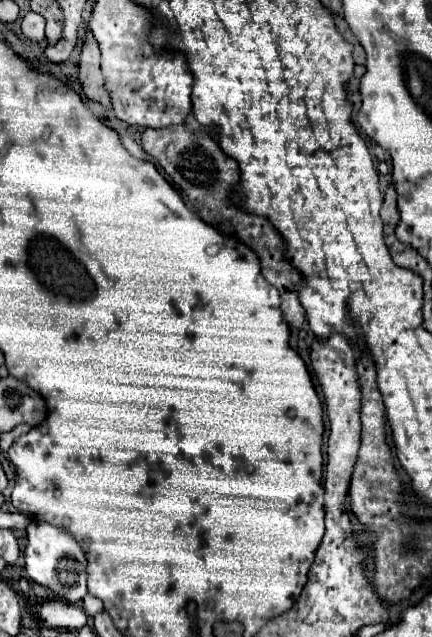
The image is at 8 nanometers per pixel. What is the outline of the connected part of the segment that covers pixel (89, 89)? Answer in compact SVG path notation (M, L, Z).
M86 30L84 36L84 48L80 54L80 82L84 88L84 94L100 104L104 104L106 108L110 106L110 98L106 96L104 84L102 84L102 74L100 74L100 52L98 52L98 44L92 36L90 30Z

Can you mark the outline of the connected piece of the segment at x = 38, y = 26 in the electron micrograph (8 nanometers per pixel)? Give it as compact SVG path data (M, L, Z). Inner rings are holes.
M28 12L22 20L24 36L28 36L34 42L46 42L44 26L46 26L46 18L42 18L42 14L38 14L38 12Z

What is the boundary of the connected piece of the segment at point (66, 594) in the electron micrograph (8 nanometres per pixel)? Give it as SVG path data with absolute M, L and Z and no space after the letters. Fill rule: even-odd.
M32 522L26 528L26 534L28 546L24 550L24 560L28 576L66 604L78 604L86 596L86 558L82 548L78 548L78 542L62 528L38 522Z

